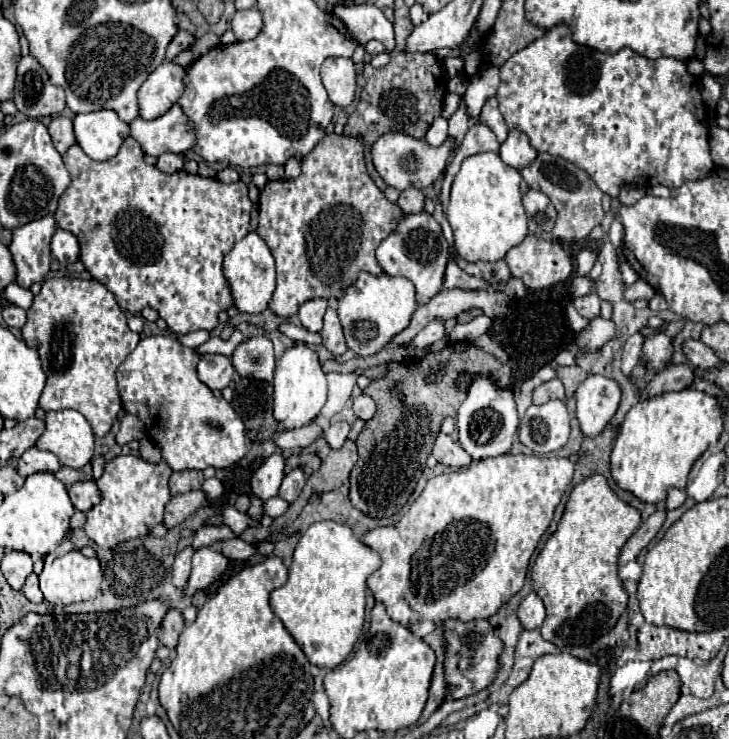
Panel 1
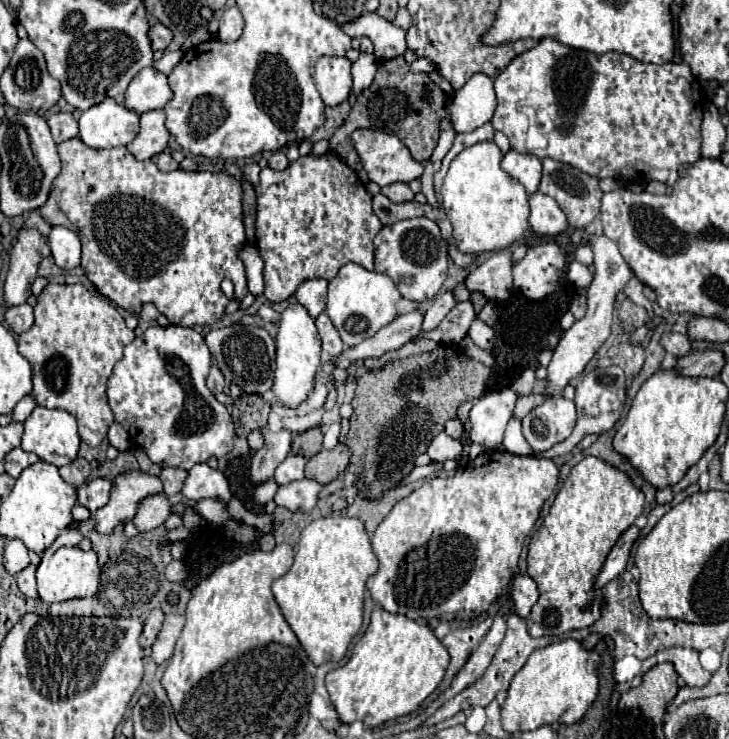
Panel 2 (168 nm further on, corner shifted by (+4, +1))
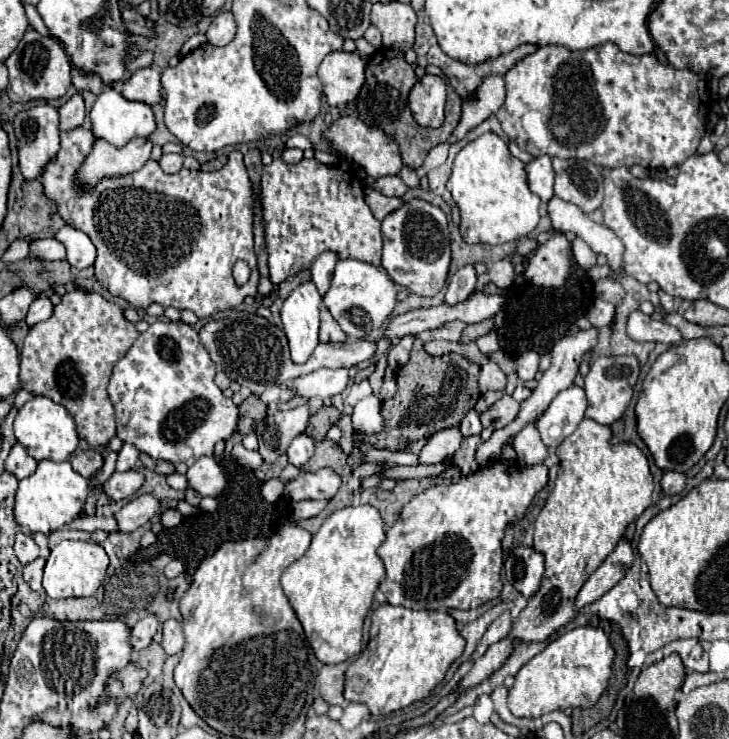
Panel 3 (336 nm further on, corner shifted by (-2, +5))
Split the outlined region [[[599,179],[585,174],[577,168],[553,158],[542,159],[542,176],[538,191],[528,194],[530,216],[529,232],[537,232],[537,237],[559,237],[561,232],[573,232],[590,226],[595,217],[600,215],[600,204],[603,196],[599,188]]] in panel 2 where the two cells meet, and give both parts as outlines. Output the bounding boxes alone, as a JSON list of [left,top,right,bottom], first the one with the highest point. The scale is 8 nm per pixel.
[[538,158,603,232],[528,191,570,238]]

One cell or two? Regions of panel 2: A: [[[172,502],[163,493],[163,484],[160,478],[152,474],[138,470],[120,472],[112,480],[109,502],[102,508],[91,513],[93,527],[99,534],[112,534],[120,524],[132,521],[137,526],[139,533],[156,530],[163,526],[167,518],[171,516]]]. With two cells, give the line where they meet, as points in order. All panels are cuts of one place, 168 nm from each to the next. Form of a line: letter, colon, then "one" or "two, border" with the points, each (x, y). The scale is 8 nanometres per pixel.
A: two, border (162, 493), (154, 493), (148, 496), (138, 506), (137, 513), (132, 520)

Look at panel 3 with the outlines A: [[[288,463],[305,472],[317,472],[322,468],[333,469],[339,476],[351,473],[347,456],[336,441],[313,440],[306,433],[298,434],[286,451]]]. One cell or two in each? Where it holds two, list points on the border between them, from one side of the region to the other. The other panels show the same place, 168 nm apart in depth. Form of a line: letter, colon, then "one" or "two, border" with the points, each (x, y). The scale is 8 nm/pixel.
A: two, border (316, 441), (310, 458), (299, 468)

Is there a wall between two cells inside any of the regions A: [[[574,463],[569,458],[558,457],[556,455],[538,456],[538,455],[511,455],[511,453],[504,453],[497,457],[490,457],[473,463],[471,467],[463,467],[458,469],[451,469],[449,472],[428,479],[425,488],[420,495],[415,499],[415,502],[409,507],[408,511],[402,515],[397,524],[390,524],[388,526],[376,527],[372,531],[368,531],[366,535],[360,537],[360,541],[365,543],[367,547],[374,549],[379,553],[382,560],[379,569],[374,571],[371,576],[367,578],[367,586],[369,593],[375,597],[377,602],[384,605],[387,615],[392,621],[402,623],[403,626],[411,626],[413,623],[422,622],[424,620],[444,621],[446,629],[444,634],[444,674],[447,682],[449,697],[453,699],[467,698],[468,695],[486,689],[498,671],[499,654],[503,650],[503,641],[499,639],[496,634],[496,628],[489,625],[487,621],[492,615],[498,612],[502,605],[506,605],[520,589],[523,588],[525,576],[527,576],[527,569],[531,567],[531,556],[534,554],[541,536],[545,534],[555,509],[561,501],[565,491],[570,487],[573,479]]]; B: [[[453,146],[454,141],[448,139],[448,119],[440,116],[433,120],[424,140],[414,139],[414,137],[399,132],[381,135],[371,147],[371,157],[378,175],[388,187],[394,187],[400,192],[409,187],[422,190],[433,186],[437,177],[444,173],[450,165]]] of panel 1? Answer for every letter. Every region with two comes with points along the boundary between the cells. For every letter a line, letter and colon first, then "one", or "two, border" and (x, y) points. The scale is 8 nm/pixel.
A: two, border (486, 620), (468, 619), (463, 621), (459, 618), (448, 618), (444, 621)
B: two, border (447, 137), (439, 146), (432, 146), (424, 140)

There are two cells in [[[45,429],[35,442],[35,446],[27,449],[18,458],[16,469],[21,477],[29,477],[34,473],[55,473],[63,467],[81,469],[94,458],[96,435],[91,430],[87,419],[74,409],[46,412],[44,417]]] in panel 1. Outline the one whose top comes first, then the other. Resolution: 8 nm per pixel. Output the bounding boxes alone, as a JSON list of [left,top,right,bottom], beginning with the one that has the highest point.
[[35,409,96,469],[16,447,62,477]]

